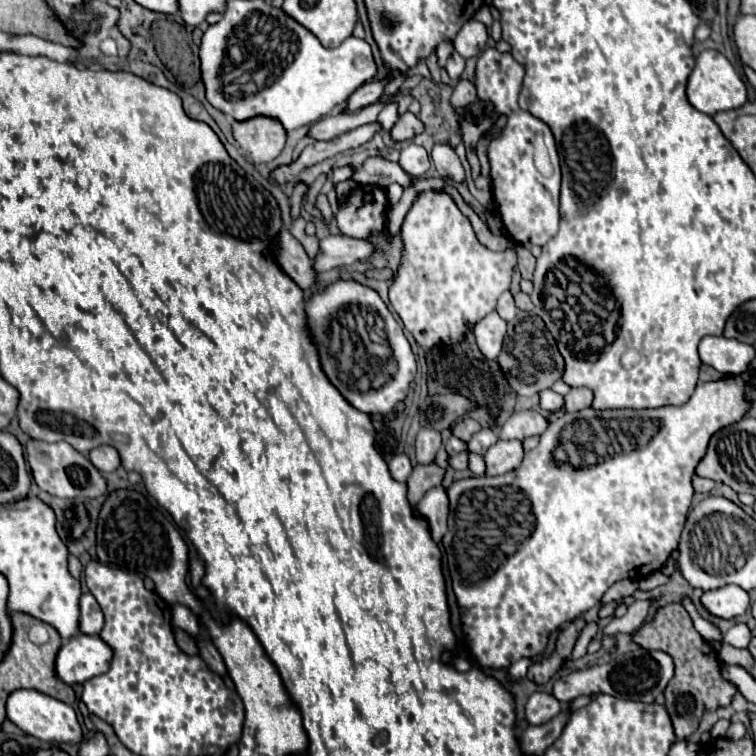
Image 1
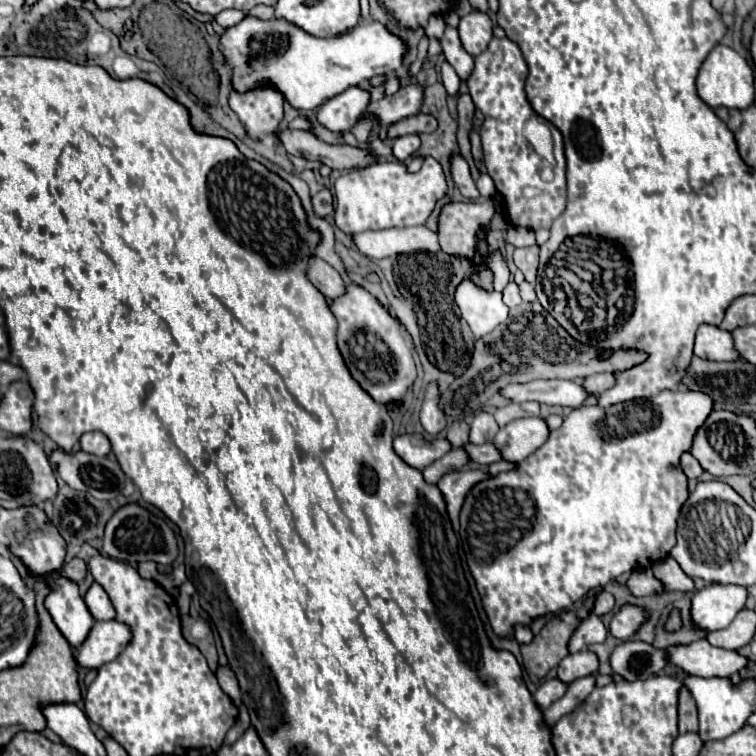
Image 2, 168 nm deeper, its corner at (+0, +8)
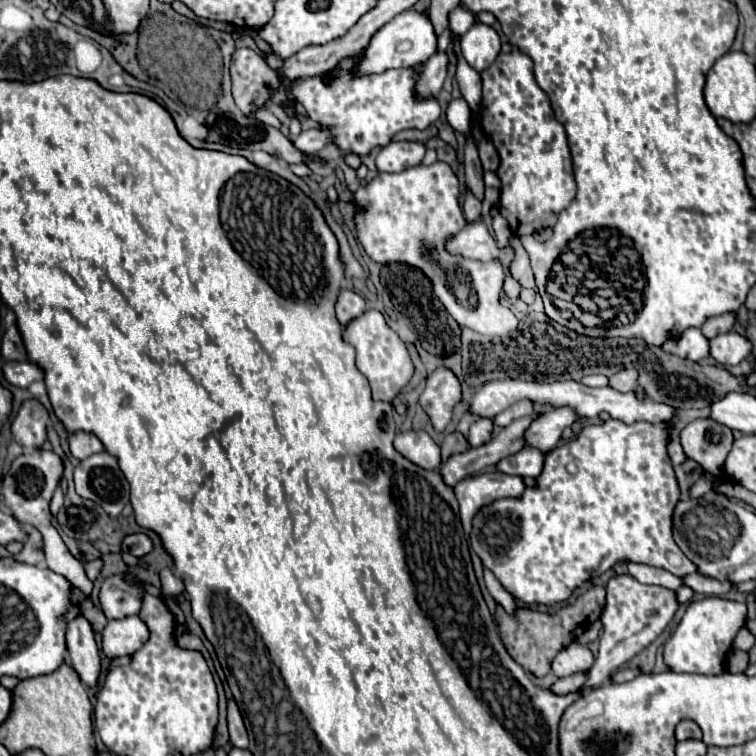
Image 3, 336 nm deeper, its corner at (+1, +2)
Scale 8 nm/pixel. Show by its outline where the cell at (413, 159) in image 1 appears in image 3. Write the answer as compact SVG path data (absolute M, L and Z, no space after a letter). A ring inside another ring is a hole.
M391 142L389 146L381 148L375 164L379 172L403 172L421 164L425 156L425 146L419 142Z

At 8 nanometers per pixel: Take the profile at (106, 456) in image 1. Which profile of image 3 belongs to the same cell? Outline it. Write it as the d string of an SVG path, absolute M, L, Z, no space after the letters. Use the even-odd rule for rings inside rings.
M73 432L71 434L71 440L69 440L69 446L71 446L71 454L79 460L91 456L91 454L97 454L97 452L103 452L103 444L99 442L99 438L95 434L89 434L89 432Z

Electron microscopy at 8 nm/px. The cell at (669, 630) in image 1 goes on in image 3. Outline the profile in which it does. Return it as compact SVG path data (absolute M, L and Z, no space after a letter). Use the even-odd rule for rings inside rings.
M681 720L675 728L675 736L677 736L677 740L689 740L689 738L699 740L701 738L701 728L693 720Z

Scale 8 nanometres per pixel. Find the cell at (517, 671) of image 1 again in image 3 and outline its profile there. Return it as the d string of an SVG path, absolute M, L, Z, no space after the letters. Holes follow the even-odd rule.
M485 568L485 584L487 584L487 590L489 590L489 594L509 612L509 614L513 614L513 610L515 610L515 598L499 584L499 580L495 580L495 574L489 570L489 568Z

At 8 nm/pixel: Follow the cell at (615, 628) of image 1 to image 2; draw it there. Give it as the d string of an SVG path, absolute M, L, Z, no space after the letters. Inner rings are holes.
M670 556L656 562L652 566L652 572L654 572L656 580L662 582L664 594L668 594L668 592L692 592L694 590L692 578L686 576L682 572L682 568L678 566L678 562L674 558L670 558Z

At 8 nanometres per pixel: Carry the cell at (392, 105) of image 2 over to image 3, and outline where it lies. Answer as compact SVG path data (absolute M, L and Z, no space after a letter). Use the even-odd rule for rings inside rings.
M435 52L423 64L423 72L419 74L419 82L417 82L417 94L419 96L439 94L439 90L443 88L443 80L447 76L447 66L449 66L449 54Z

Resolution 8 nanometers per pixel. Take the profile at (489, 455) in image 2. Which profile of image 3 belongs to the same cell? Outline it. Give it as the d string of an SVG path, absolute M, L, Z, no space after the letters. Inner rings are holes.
M525 446L521 452L517 452L517 454L509 456L509 458L503 458L497 464L497 470L505 472L505 474L537 478L539 472L543 470L543 460L545 460L545 454L539 452L539 448Z

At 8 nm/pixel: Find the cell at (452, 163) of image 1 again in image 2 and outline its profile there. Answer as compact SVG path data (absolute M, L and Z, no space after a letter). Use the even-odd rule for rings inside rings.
M454 152L450 156L450 172L452 172L452 178L454 178L454 182L460 188L460 192L462 192L464 198L478 198L480 196L480 192L476 190L476 184L472 180L472 176L470 176L468 164L466 164L466 160L458 152Z

